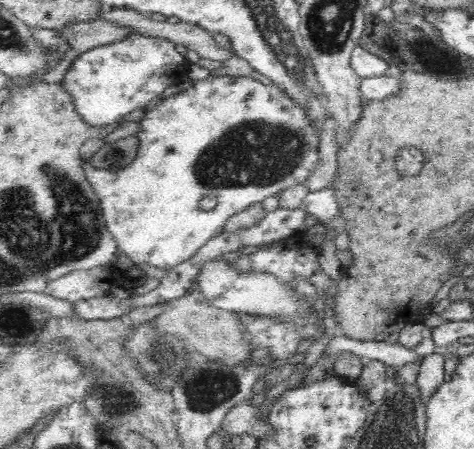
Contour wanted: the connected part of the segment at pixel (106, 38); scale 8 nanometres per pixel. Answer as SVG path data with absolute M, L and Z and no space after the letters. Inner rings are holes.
M105 19L91 21L91 23L77 23L73 27L67 27L58 35L67 39L69 51L65 53L63 59L51 69L43 74L41 79L45 83L60 83L65 77L65 73L70 69L76 57L90 49L101 45L109 45L115 41L123 41L129 35L135 35L135 30L131 26L119 24Z

